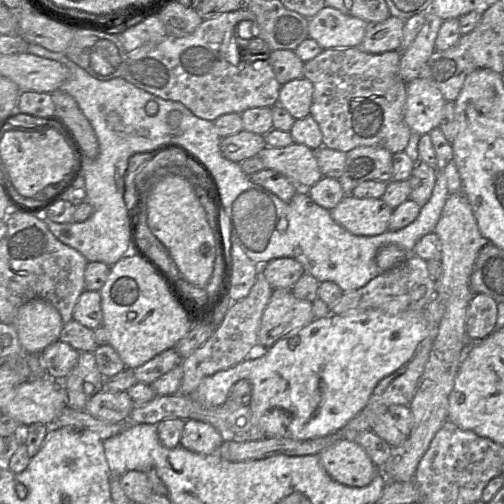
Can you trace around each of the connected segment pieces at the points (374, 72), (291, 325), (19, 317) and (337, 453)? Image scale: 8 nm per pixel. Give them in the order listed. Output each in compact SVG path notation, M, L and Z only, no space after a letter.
M359 47L329 48L304 63L303 77L314 86L310 115L320 127L323 146L345 153L358 146L381 147L392 154L405 150L412 131L404 120L406 83L399 73L400 56L399 51L370 54Z
M275 288L262 314L258 330L258 345L268 349L285 335L297 331L313 320L312 302L295 297L291 289Z
M33 299L19 308L12 325L22 349L29 354L40 354L59 340L64 324L59 311L50 302Z
M339 440L318 455L328 475L347 486L364 487L379 473L364 448L353 440Z

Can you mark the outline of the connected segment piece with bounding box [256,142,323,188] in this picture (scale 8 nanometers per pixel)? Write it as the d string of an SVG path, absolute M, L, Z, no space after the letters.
M303 144L275 148L266 146L259 156L266 169L273 169L290 178L300 188L310 188L322 177L314 150Z

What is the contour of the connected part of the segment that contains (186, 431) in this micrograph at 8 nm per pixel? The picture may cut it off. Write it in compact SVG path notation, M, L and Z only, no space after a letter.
M185 420L179 445L185 449L210 455L216 454L224 440L211 424L196 420Z

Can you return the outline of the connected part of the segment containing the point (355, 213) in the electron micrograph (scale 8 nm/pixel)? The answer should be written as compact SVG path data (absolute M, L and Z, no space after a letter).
M345 195L336 207L330 210L331 217L348 232L357 236L374 236L389 229L389 219L393 209L385 204L381 198L356 198Z

